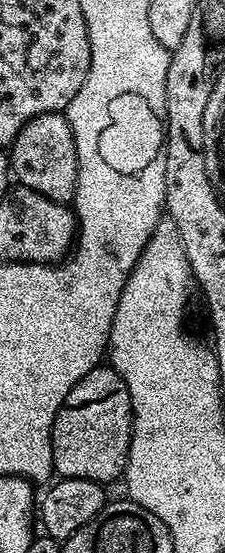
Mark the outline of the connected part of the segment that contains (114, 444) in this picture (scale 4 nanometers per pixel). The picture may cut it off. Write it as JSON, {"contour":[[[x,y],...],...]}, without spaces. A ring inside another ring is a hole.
{"contour":[[[108,364],[87,371],[67,395],[53,424],[53,467],[58,478],[74,477],[98,483],[113,481],[125,472],[133,438],[133,408],[124,379]]]}

